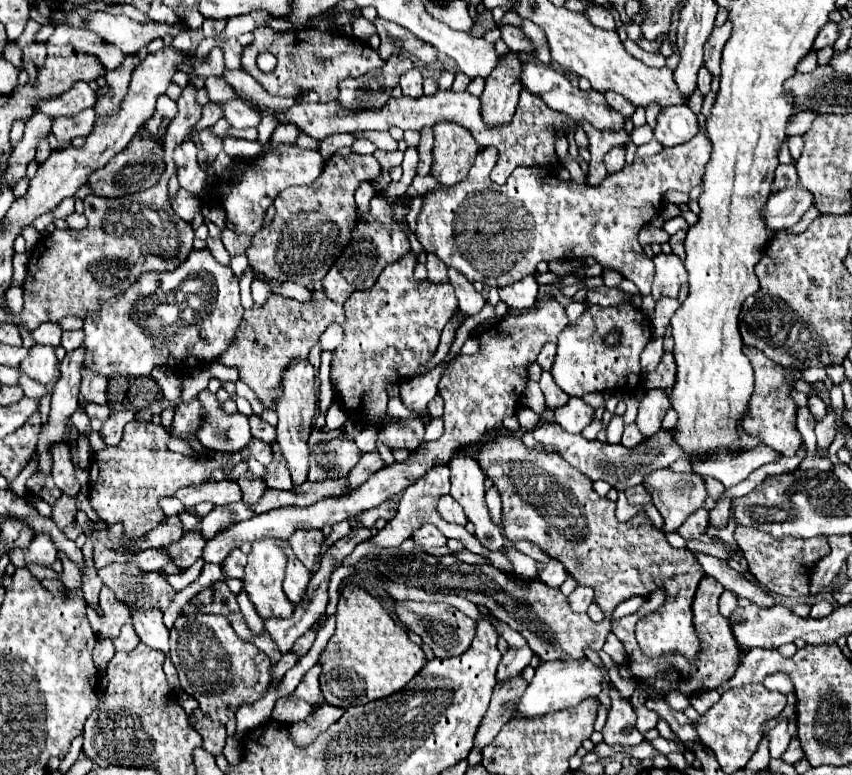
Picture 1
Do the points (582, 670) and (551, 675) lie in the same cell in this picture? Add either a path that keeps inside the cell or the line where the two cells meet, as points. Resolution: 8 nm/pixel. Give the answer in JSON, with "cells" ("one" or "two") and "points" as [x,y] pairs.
{"cells":"one","points":[[567,676]]}

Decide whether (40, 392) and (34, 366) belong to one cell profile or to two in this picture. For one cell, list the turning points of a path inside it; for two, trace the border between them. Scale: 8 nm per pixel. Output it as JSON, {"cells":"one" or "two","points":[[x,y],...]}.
{"cells":"two","points":[[21,373],[27,374],[30,378],[32,378],[32,380],[35,380],[40,384],[46,385]]}

